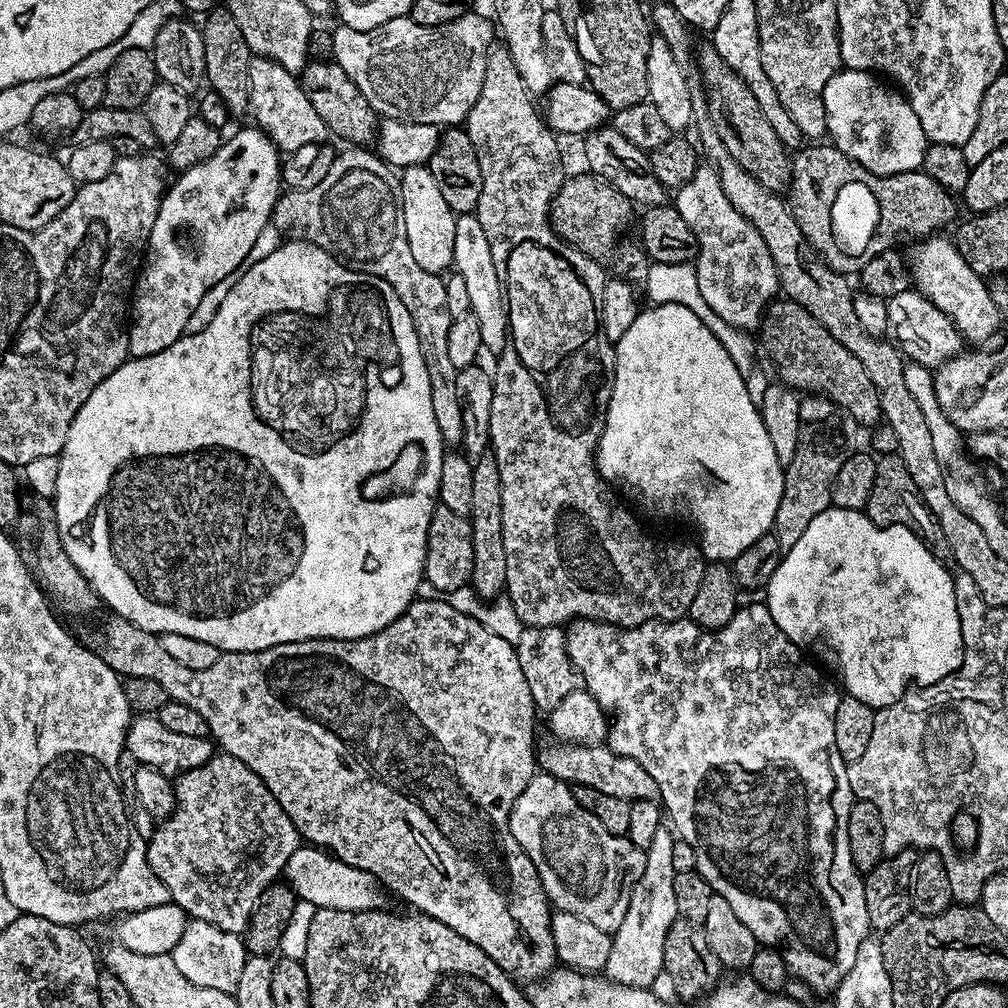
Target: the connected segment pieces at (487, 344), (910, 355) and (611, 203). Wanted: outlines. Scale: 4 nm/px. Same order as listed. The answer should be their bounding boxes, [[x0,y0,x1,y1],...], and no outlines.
[[452,214,510,353],[887,290,962,366],[550,170,634,261]]

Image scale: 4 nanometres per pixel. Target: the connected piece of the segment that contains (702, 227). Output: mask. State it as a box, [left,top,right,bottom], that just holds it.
[674,167,780,329]

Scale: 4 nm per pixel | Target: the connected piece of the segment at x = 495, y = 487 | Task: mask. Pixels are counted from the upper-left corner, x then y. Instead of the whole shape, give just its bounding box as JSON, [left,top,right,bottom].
[470,451,506,598]

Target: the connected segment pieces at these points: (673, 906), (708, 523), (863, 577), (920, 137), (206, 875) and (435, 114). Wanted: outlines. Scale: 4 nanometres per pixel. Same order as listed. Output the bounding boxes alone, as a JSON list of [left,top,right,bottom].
[[604,826,678,988],[594,304,782,562],[766,507,964,709],[822,68,926,176],[147,754,302,933],[331,10,494,126]]

